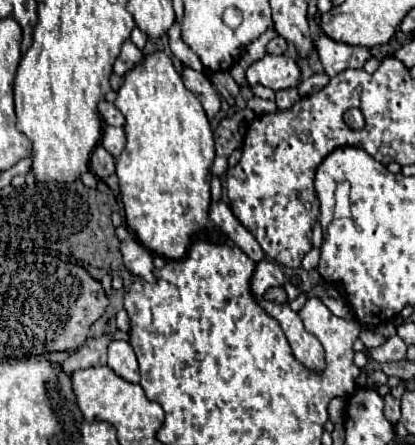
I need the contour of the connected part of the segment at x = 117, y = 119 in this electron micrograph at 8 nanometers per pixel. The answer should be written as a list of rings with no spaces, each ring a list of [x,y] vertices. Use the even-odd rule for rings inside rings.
[[[101,100],[99,102],[99,112],[103,116],[103,120],[109,124],[109,126],[123,126],[125,124],[125,116],[121,116],[121,112],[117,112],[115,104],[107,102],[107,100]]]

